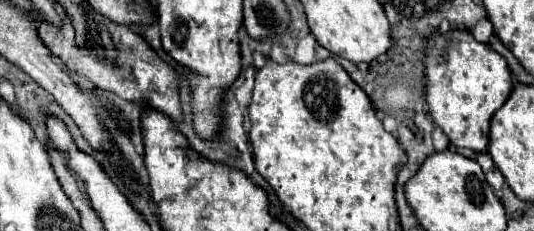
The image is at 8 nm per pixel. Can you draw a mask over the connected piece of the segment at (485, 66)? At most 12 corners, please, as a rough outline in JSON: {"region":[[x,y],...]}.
{"region":[[470,31],[426,47],[426,103],[454,147],[488,149],[512,93]]}

